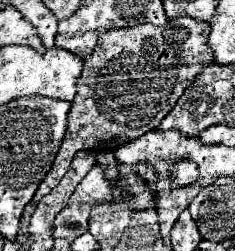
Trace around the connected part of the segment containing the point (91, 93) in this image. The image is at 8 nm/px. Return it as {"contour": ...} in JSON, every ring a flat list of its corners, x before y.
{"contour":[[179,17,167,21,163,27,155,25,137,25,131,29,115,29,107,31,101,39,95,51,85,59,83,73,77,81,77,95,71,101,71,109,67,115,67,133,63,137,61,149,53,161,51,171,45,175,43,183,35,191,33,201,39,203,43,195,47,195,67,173,71,159,77,151,85,149,91,153,101,153,101,151,115,151,119,145,133,141,147,131,157,129,161,119,175,107,177,99,185,93,187,87,195,81,195,77,203,71,203,67,215,63,215,55,211,47,207,45,209,37,209,23,197,21,193,17]]}

